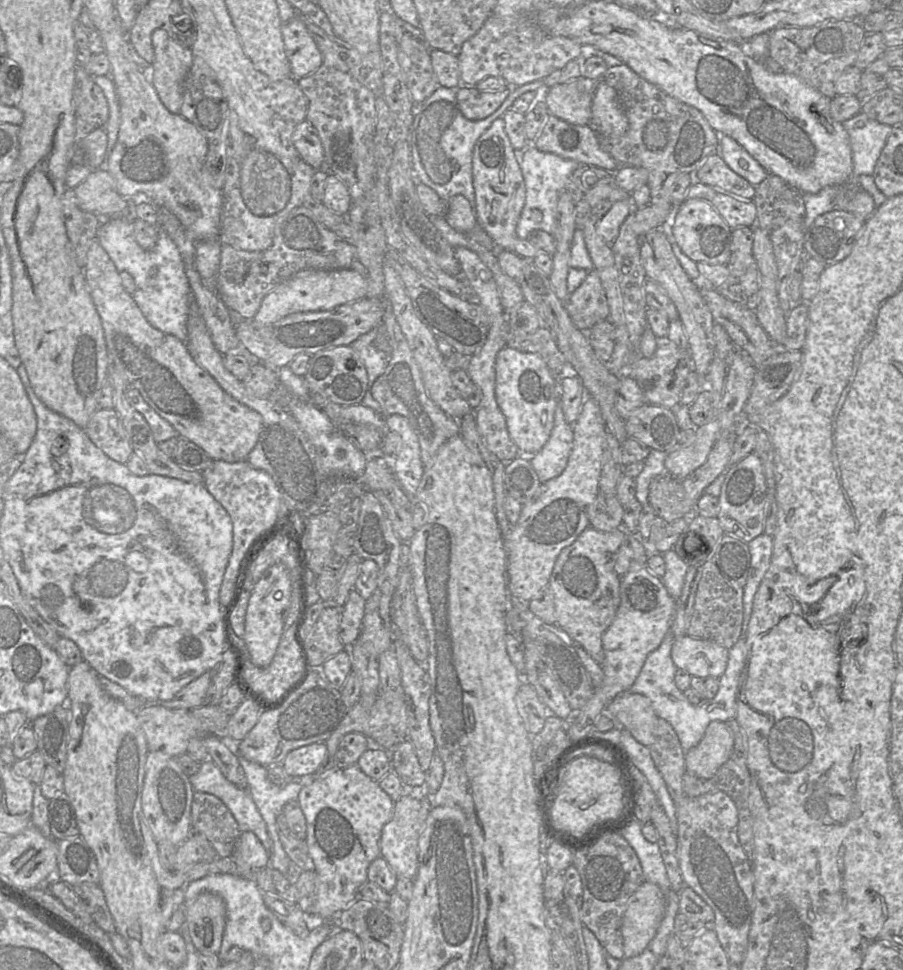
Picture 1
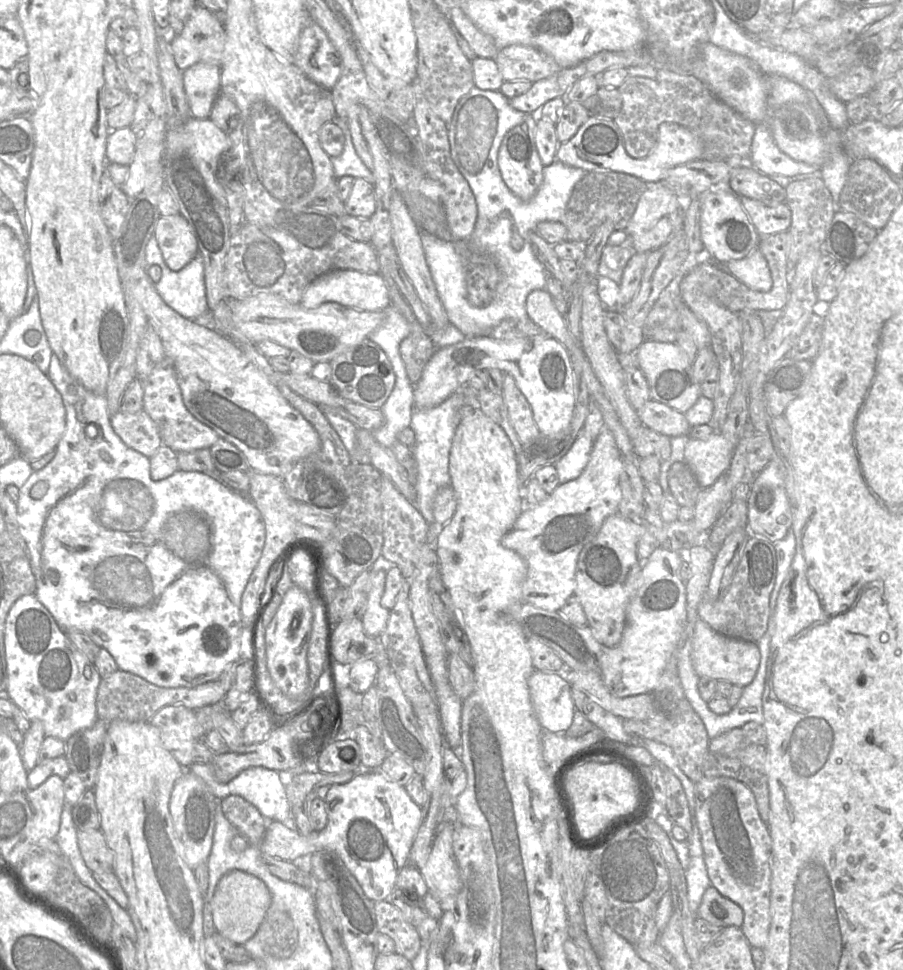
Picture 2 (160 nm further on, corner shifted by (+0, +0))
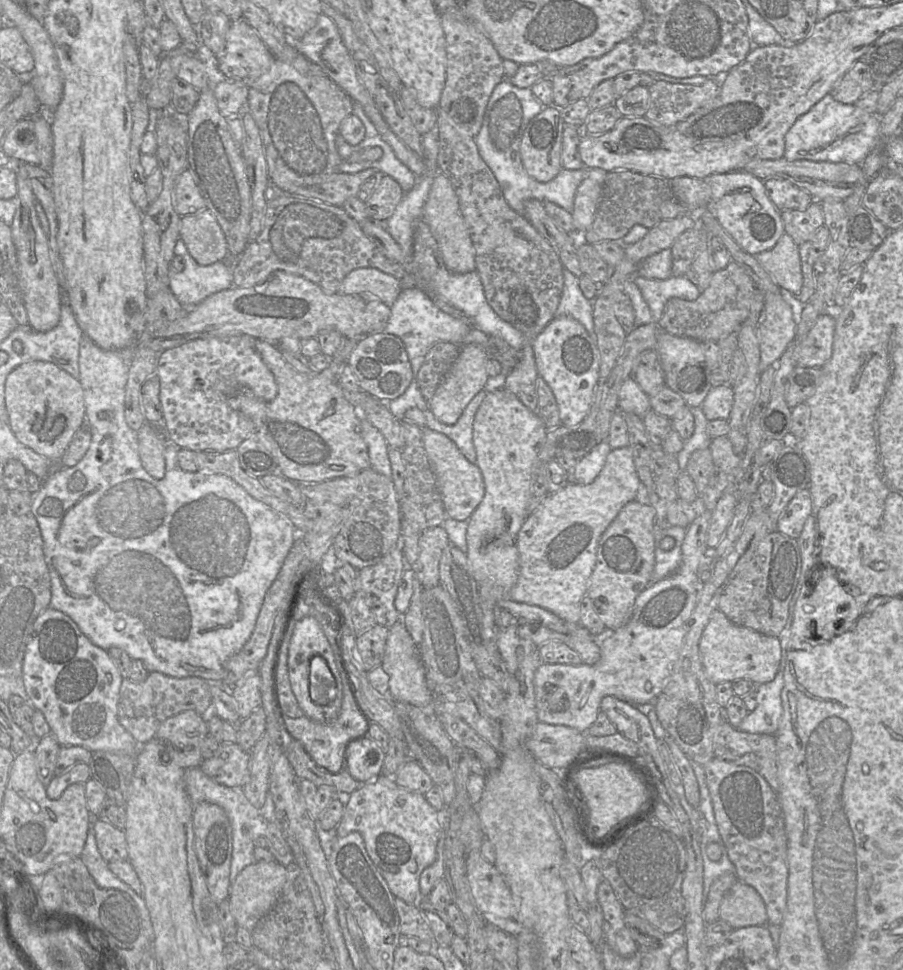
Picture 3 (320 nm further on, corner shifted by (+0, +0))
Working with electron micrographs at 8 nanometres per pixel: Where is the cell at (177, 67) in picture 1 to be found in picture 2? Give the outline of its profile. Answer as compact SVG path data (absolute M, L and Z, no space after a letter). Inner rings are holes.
M196 63L183 70L183 84L191 115L194 118L208 119L216 98L221 94L220 67L216 64Z

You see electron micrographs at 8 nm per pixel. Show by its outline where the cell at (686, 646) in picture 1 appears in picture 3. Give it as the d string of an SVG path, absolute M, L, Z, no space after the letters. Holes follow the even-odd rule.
M719 610L711 614L699 650L705 674L714 684L745 679L761 685L772 681L781 667L782 648L778 636L764 635L736 625Z

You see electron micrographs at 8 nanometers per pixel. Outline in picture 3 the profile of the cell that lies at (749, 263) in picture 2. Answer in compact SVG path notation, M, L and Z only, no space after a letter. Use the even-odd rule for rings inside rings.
M784 234L774 247L755 256L779 288L799 293L803 286L799 244L791 236Z

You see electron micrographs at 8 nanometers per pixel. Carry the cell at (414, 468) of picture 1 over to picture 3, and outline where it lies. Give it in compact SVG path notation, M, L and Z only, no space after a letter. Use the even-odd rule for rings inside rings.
M484 391L476 394L464 409L462 415L455 424L447 425L438 420L429 410L425 413L425 428L440 432L448 436L458 447L460 452L470 461L475 462L476 453L472 441L474 416L487 396Z

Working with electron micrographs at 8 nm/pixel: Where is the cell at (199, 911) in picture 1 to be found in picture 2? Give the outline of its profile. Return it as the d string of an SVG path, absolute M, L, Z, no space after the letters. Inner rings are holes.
M231 870L219 880L211 906L212 919L217 934L242 945L257 934L271 904L271 894L263 881L241 870Z

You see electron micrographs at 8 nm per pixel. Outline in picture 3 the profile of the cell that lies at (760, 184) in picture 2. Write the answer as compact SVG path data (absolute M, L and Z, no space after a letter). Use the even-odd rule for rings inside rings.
M769 178L763 181L768 197L780 211L804 210L815 201L810 193L788 180Z

